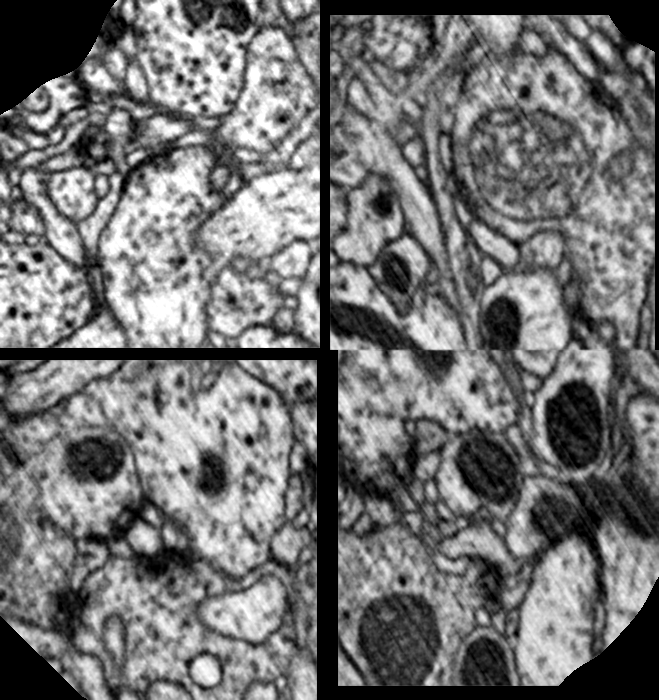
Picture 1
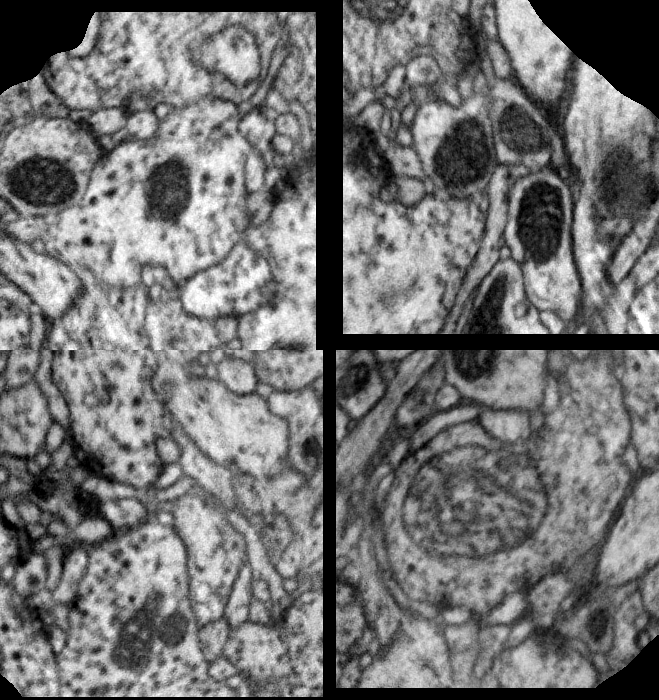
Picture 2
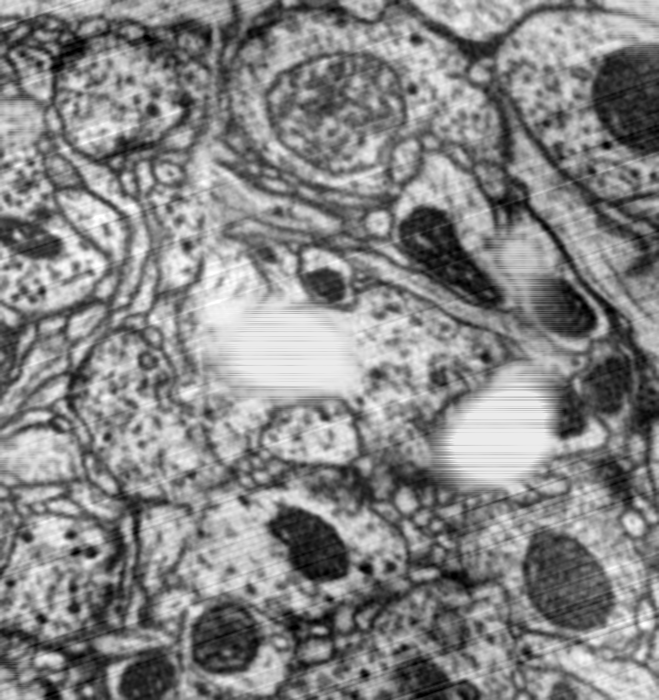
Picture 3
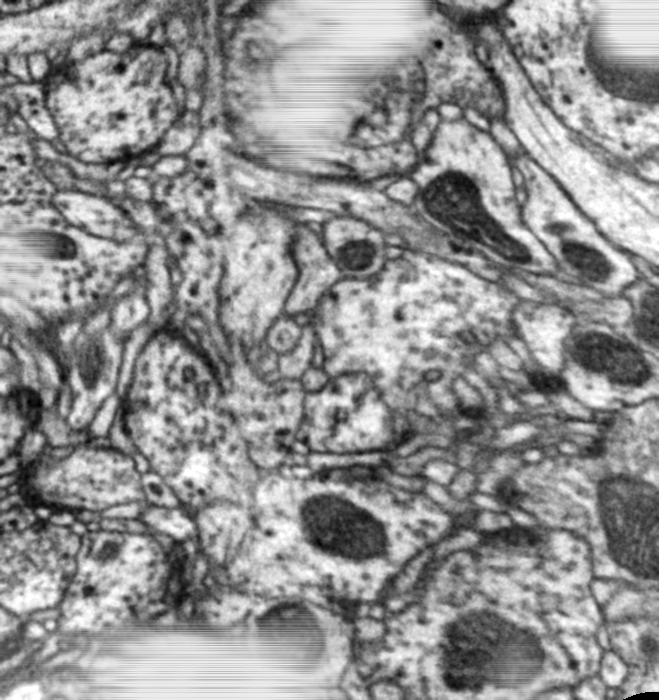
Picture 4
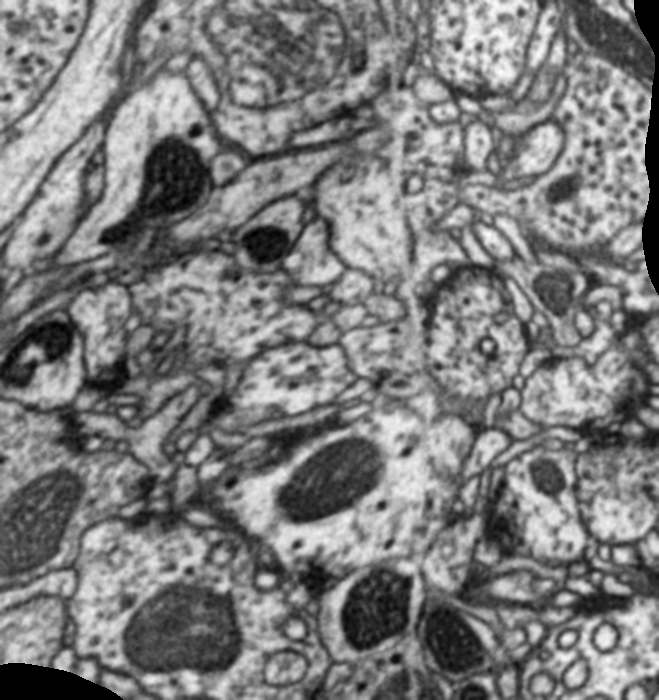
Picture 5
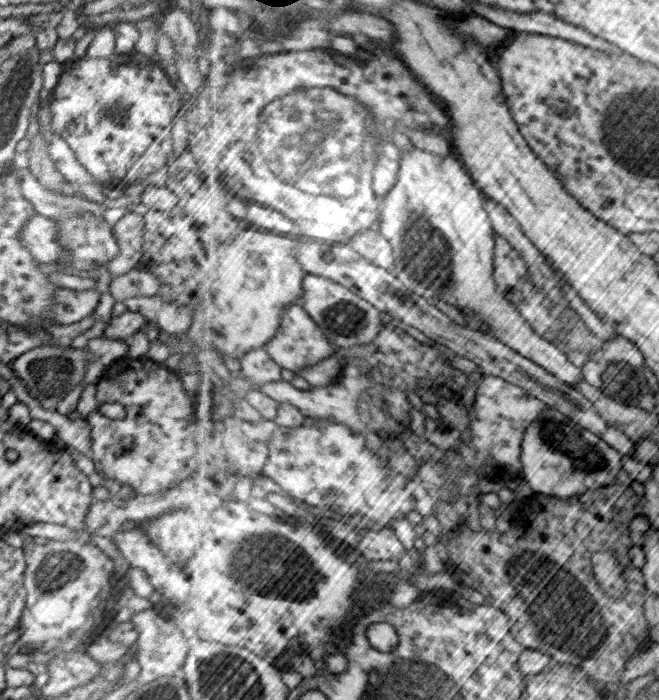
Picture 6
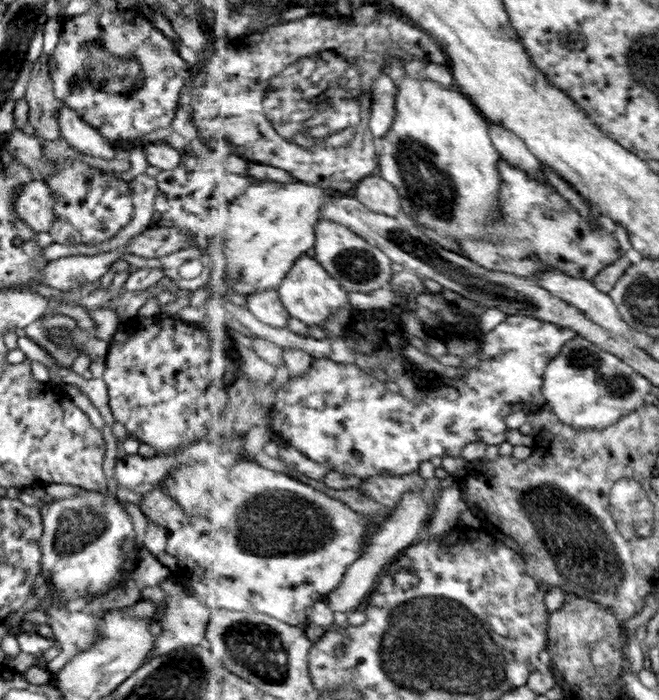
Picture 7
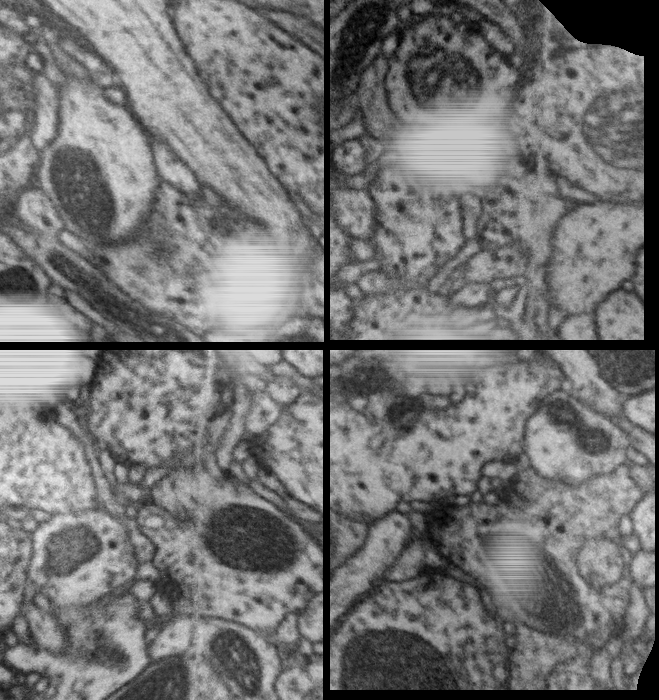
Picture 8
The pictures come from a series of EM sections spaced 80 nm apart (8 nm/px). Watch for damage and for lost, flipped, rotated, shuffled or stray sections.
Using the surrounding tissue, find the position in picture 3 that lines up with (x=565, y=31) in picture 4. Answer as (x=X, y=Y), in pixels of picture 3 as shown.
(x=571, y=68)

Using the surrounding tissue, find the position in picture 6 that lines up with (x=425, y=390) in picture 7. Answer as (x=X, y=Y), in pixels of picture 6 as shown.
(x=410, y=448)

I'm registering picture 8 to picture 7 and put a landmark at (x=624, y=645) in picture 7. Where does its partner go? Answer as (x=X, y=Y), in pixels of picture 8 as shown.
(x=584, y=685)

